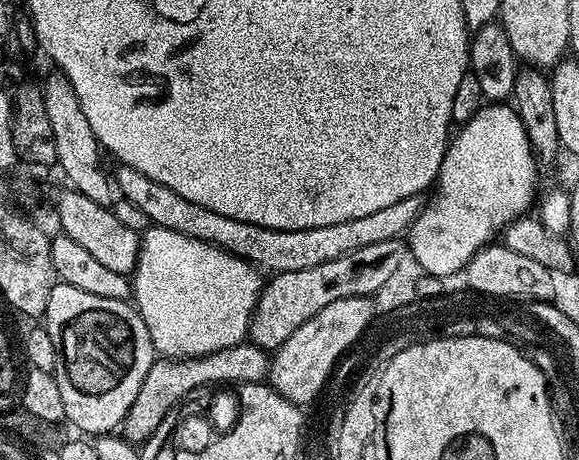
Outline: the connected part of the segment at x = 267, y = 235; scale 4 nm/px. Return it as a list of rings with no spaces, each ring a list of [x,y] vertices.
[[[119,165],[118,171],[112,174],[112,182],[122,195],[121,201],[132,204],[144,212],[147,223],[163,226],[172,232],[180,232],[189,238],[219,246],[238,258],[243,258],[259,271],[283,274],[284,272],[301,272],[304,268],[316,268],[316,264],[328,264],[328,260],[336,260],[356,252],[360,248],[368,248],[368,244],[384,244],[384,240],[402,238],[409,231],[410,225],[418,219],[424,202],[417,194],[404,200],[396,200],[396,204],[388,208],[380,208],[368,216],[356,216],[356,220],[344,220],[344,224],[324,224],[324,228],[304,228],[303,230],[273,230],[256,224],[248,224],[240,220],[232,220],[232,216],[220,216],[220,212],[212,212],[212,208],[204,208],[200,204],[192,204],[192,200],[184,200],[172,188],[164,188],[164,184],[156,184],[144,172],[136,172],[136,168]]]

